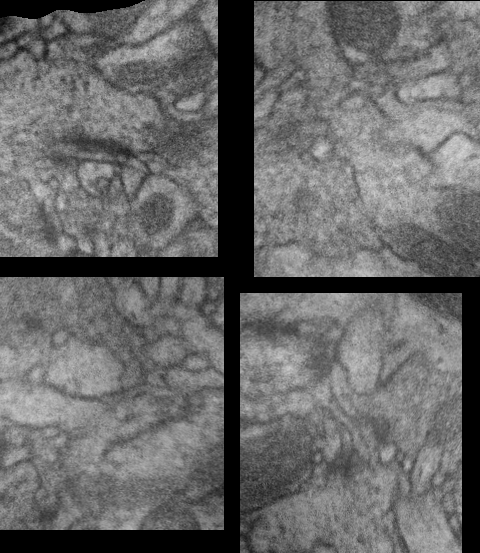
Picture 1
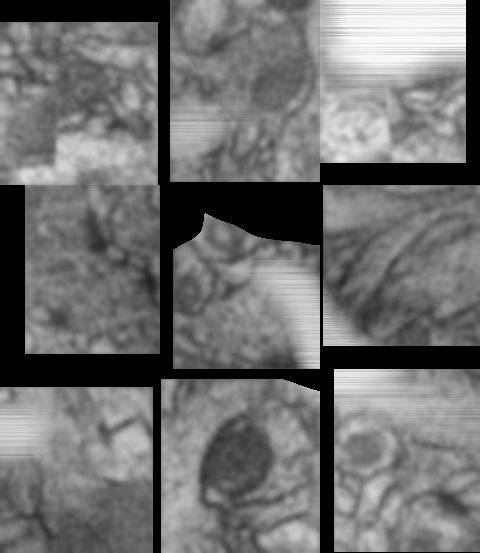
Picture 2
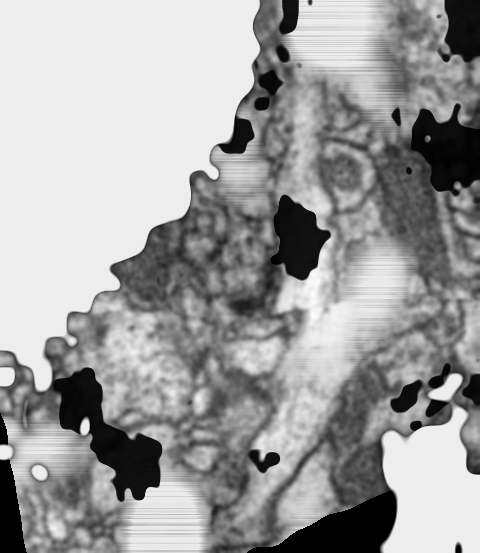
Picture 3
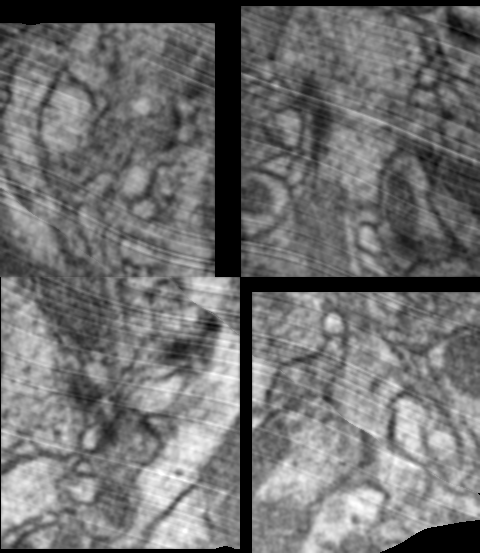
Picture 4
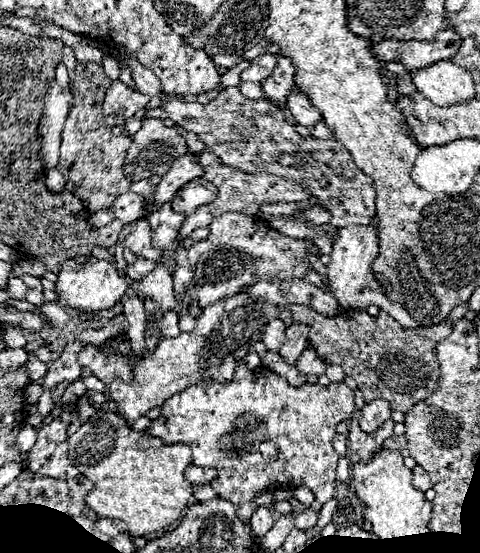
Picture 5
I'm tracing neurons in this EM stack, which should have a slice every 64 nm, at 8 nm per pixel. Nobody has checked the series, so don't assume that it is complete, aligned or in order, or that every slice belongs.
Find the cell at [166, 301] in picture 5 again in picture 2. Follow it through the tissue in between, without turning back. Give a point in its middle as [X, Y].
[3, 48]

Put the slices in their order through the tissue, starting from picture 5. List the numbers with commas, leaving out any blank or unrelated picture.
5, 2, 1, 4, 3

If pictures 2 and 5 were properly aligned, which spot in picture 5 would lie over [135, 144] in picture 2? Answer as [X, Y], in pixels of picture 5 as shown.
[276, 383]

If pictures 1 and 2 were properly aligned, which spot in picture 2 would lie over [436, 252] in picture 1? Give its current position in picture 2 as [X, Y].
[84, 542]

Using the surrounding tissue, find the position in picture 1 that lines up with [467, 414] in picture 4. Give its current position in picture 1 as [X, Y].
[417, 32]

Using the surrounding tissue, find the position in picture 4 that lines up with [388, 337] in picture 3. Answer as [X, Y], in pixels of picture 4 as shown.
[301, 396]

